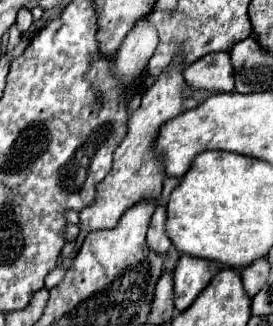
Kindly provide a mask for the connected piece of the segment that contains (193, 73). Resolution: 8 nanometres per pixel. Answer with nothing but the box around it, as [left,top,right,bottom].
[183,52,235,92]

